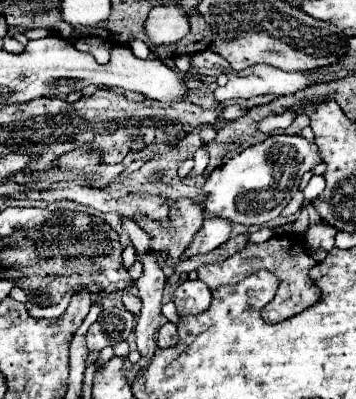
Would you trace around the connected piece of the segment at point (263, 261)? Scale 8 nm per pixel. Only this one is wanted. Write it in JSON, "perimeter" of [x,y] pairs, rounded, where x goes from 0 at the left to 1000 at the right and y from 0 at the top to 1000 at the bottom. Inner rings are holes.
{"perimeter":[[[764,596],[764,602],[747,602],[742,612],[708,612],[708,607],[697,607],[652,647],[635,647],[618,662],[573,662],[551,682],[556,682],[556,702],[567,702],[590,727],[607,727],[612,717],[663,712],[663,707],[685,702],[691,692],[713,687],[719,677],[753,672],[764,687],[781,692],[787,722],[781,722],[770,752],[742,772],[736,797],[753,812],[775,812],[787,802],[831,792],[837,782],[871,772],[882,757],[899,752],[893,717],[865,697],[865,682],[882,667],[888,667],[888,657],[871,642],[854,642],[854,596]]]}

